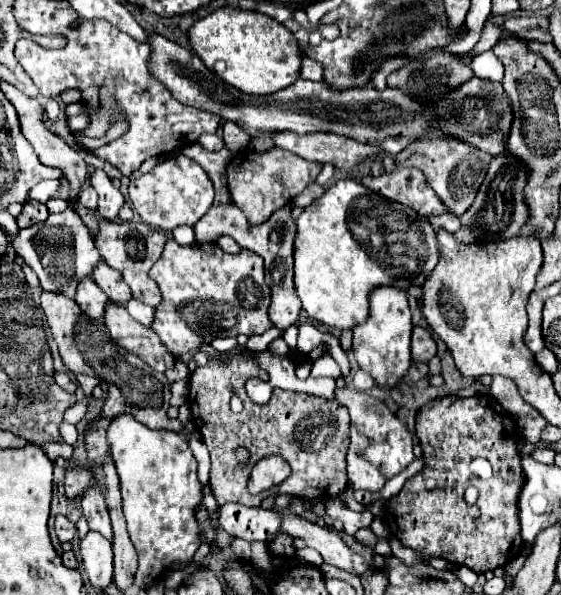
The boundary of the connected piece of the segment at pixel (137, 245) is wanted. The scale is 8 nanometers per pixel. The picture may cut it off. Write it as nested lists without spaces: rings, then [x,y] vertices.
[[[98,220],[98,234],[96,234],[96,246],[100,250],[102,260],[122,272],[124,280],[128,282],[128,286],[132,288],[132,294],[136,300],[150,304],[150,306],[158,306],[162,302],[162,294],[160,288],[156,288],[156,282],[148,276],[150,268],[154,266],[154,262],[160,258],[164,244],[166,244],[166,234],[164,232],[156,232],[152,230],[148,224],[144,222],[108,222],[108,220]]]

